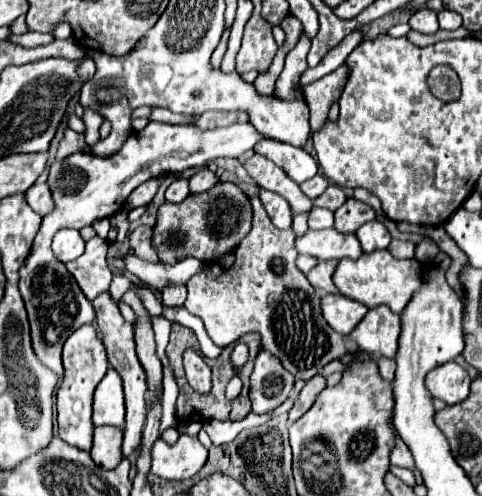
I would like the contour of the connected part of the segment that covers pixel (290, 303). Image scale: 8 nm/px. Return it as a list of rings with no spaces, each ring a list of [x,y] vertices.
[[[250,197],[252,207],[254,207],[254,225],[250,235],[242,239],[242,243],[234,249],[234,253],[228,253],[218,259],[218,263],[206,265],[206,269],[198,275],[194,275],[188,281],[188,299],[186,299],[186,309],[200,317],[208,337],[220,345],[226,347],[234,341],[238,341],[242,335],[256,331],[262,337],[262,349],[274,353],[288,371],[302,381],[308,381],[314,377],[318,371],[324,369],[330,361],[342,357],[346,353],[344,347],[344,337],[338,335],[334,329],[330,329],[320,313],[320,299],[316,297],[312,285],[308,279],[298,271],[294,265],[298,253],[294,249],[294,233],[292,229],[280,231],[272,225],[270,217],[266,215],[262,203],[258,197]]]

